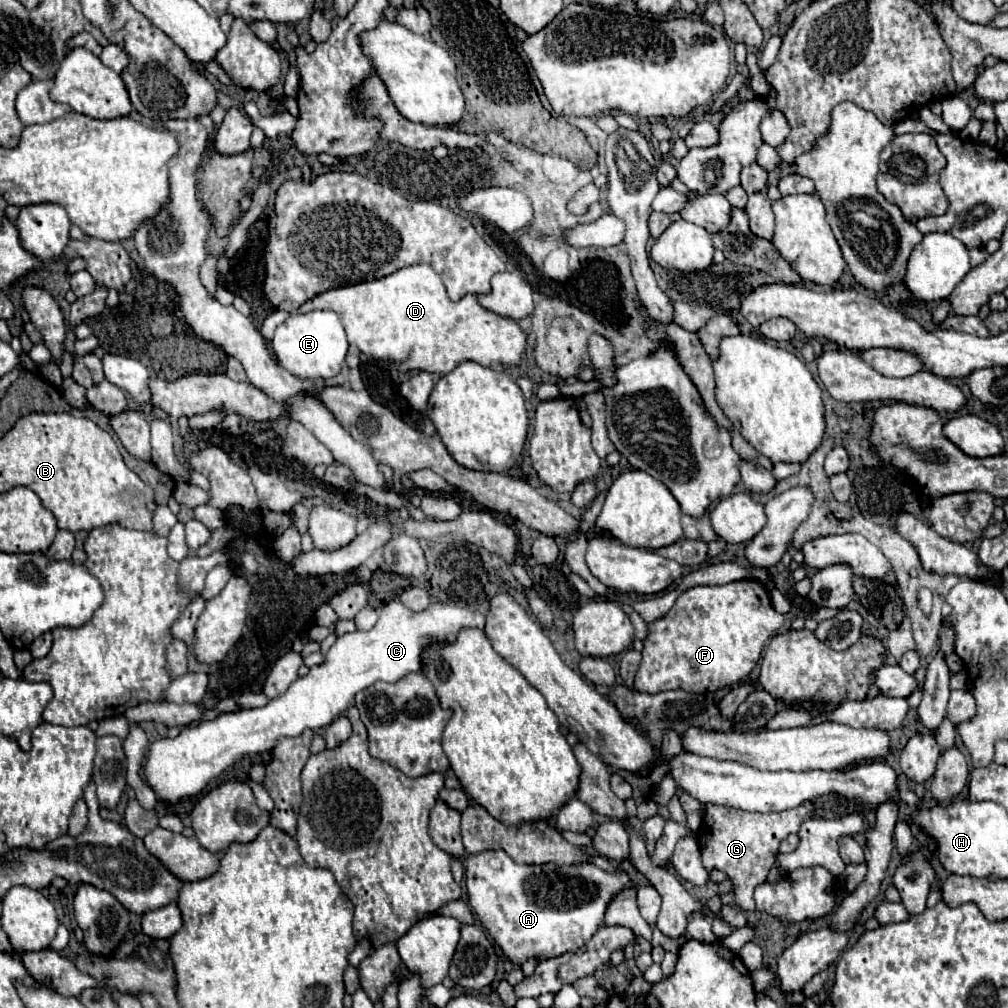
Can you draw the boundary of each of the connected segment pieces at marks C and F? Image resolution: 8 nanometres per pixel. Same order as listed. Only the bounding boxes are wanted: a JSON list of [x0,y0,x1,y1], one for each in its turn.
[[145,599,485,801],[635,579,783,693]]

